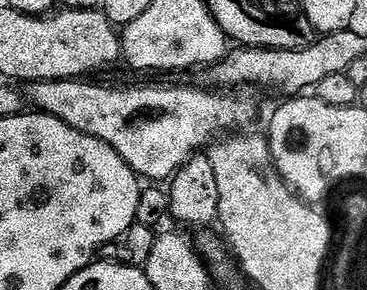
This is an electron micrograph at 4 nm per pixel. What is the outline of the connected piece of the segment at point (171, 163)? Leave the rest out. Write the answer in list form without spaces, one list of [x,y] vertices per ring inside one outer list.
[[[84,78],[37,80],[27,85],[26,96],[35,111],[58,118],[66,122],[66,126],[74,126],[74,130],[106,142],[134,169],[137,177],[148,182],[171,181],[182,165],[201,150],[207,149],[214,138],[247,129],[244,127],[256,116],[256,104],[248,94],[229,94],[224,90],[209,90],[204,86],[179,88],[176,84],[148,84],[145,88],[107,88],[104,84],[88,83],[92,82]]]

